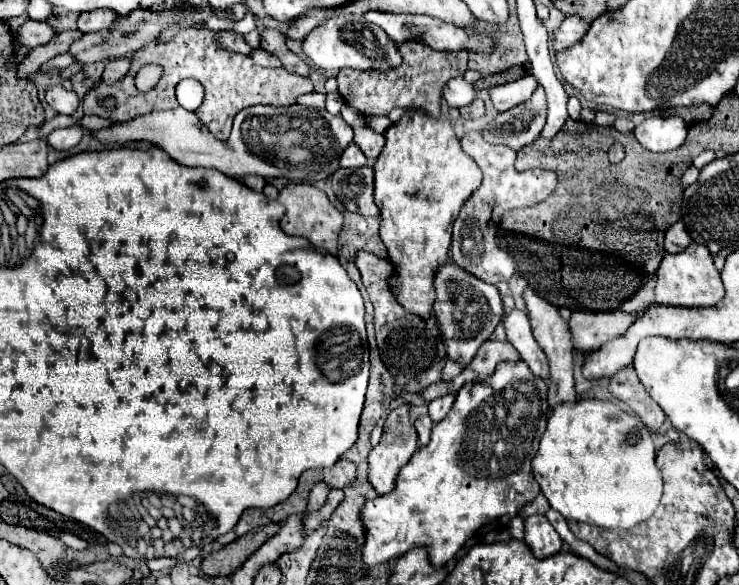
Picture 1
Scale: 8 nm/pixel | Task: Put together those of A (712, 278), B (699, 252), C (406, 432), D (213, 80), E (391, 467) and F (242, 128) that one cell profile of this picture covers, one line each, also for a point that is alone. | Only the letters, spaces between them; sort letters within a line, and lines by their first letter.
A B
C E
D
F

